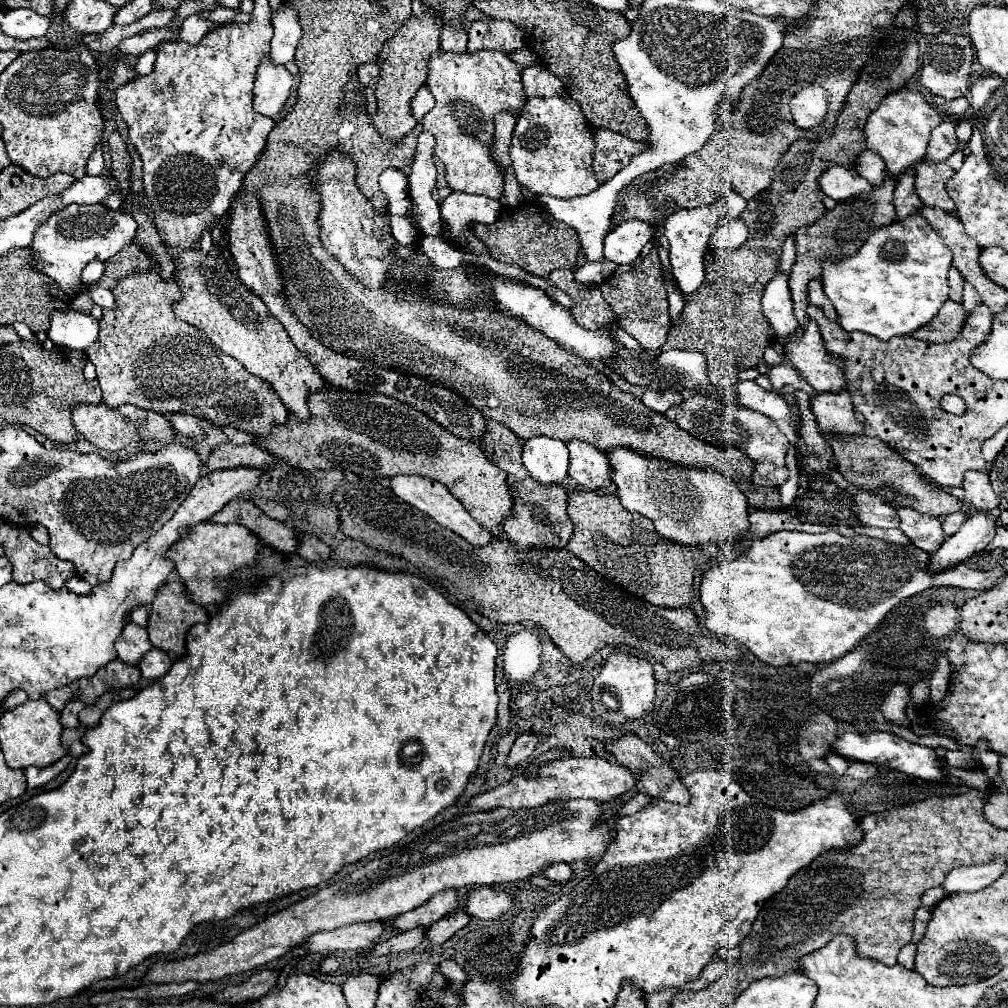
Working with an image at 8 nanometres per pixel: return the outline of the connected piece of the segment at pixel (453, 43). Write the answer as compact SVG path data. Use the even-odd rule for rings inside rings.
M444 25L440 29L440 47L446 51L446 53L466 53L466 45L462 47L462 43L466 43L466 33L460 33L456 29L448 29L448 25Z

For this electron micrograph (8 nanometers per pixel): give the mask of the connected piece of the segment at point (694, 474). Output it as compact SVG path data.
M623 447L610 449L606 457L614 469L614 483L618 487L618 497L624 509L648 517L664 539L688 547L704 547L710 543L734 545L736 539L740 539L740 533L750 529L748 499L728 477L712 473L710 469L680 469L678 465L672 465L668 461L646 457Z

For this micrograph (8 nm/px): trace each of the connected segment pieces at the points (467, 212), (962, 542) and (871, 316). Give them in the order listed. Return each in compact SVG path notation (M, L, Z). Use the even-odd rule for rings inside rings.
M452 191L444 199L444 203L440 207L440 215L450 229L450 237L464 245L462 233L466 229L470 229L470 225L474 225L474 223L496 221L500 207L502 205L498 201L488 199L484 195L470 195L470 193Z
M974 511L960 531L948 537L936 553L928 559L928 573L942 573L954 569L974 553L982 551L994 537L994 523L986 519L984 511Z
M920 215L906 217L904 221L894 221L890 227L878 229L878 233L872 233L868 241L860 247L860 251L840 263L824 261L822 271L822 285L824 293L832 301L840 325L846 331L862 331L868 335L874 335L882 341L888 341L892 337L910 335L918 331L920 327L928 325L948 301L948 269L952 265L952 253L942 243L942 237L924 221Z

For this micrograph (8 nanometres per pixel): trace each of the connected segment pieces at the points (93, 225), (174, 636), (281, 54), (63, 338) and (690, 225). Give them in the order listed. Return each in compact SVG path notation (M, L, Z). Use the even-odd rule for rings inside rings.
M68 205L60 213L52 215L38 231L32 243L34 261L32 267L44 275L58 281L66 293L76 293L80 289L82 269L94 261L108 261L122 247L130 245L134 239L134 217L124 211L114 211L106 205Z
M182 581L176 583L164 583L152 603L150 609L150 621L148 621L148 635L150 641L156 649L162 649L174 657L184 657L186 655L186 633L190 631L192 625L196 623L208 623L210 615L204 607L196 605L188 595L186 595L186 585Z
M286 3L280 5L276 15L272 17L274 37L272 37L272 63L274 65L286 65L294 59L294 49L298 39L302 37L300 23L296 21L296 9L288 7Z
M74 309L56 311L52 313L48 337L58 347L86 351L92 341L98 339L98 321L92 315Z
M730 189L716 203L710 203L710 205L704 205L698 209L682 209L678 213L672 213L666 219L664 235L670 241L670 265L672 265L674 279L678 283L678 289L682 291L682 295L696 293L704 281L704 251L706 251L706 243L708 243L710 235L714 233L714 229L720 225L720 221L726 215L734 217L734 219L740 217L740 213L746 209L746 205L748 205L748 201L736 189Z

